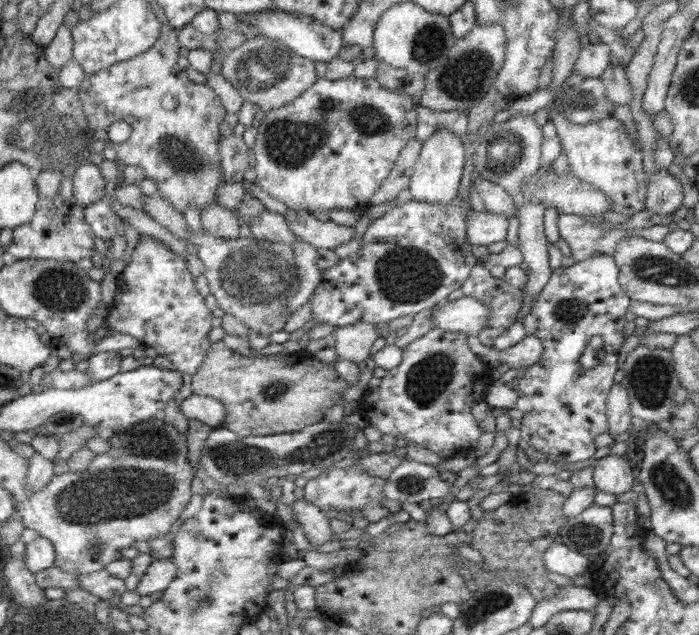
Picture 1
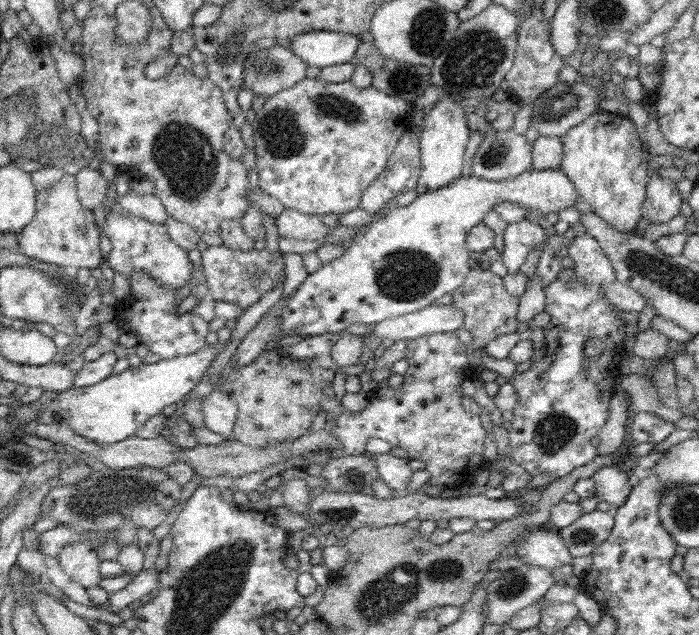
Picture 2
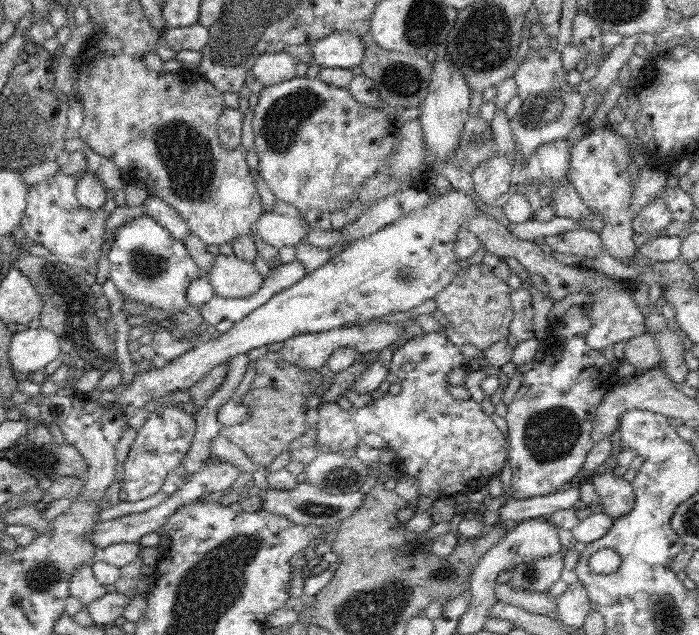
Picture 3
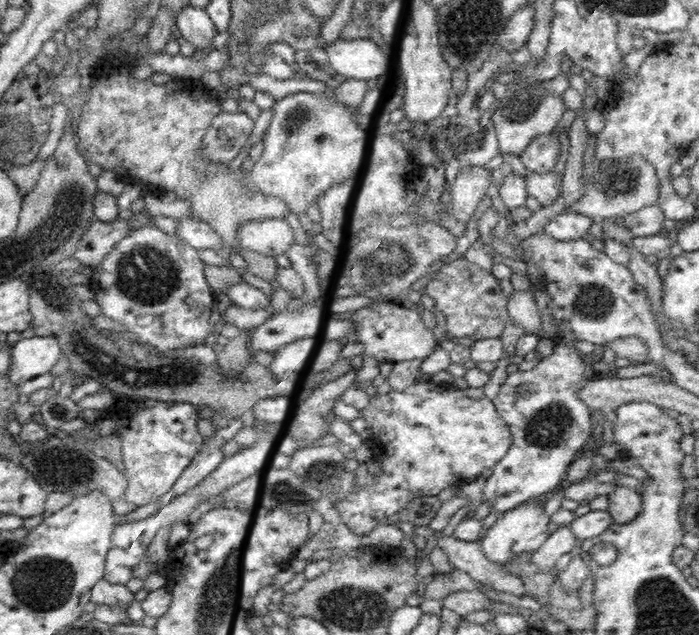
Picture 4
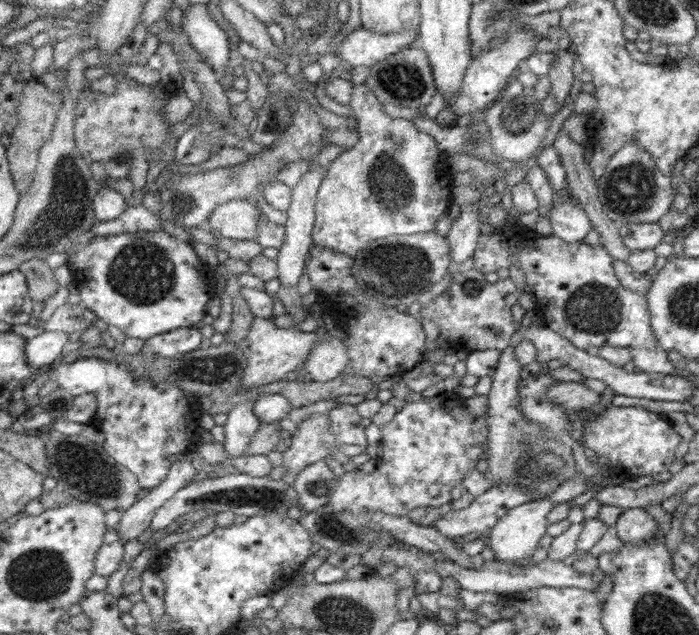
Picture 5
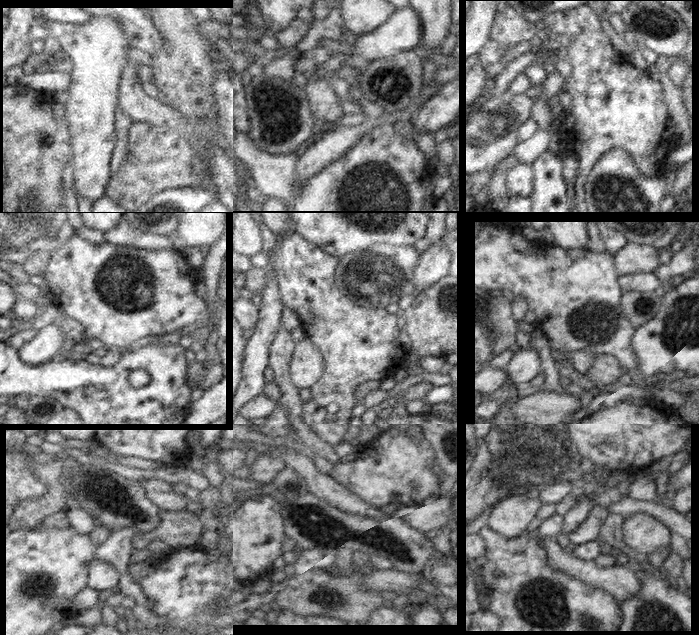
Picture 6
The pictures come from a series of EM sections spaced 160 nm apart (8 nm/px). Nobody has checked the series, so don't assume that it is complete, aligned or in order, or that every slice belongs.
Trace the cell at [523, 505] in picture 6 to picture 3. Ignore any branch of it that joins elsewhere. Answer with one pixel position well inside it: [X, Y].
[529, 540]

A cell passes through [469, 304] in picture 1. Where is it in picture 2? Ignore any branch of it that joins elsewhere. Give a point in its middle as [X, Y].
[430, 319]

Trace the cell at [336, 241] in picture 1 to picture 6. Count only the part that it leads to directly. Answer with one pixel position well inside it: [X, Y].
[203, 223]

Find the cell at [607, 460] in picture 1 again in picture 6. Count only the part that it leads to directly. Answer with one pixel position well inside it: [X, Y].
[644, 534]

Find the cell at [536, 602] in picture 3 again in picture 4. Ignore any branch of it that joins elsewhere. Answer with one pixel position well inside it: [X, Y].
[468, 557]

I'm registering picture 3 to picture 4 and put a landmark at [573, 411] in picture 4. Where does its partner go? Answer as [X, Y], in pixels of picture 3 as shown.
[574, 419]

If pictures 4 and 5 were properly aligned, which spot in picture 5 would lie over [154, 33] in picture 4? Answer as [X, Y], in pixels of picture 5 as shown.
[150, 25]

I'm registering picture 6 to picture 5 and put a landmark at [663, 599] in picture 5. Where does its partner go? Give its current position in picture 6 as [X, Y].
[661, 591]

